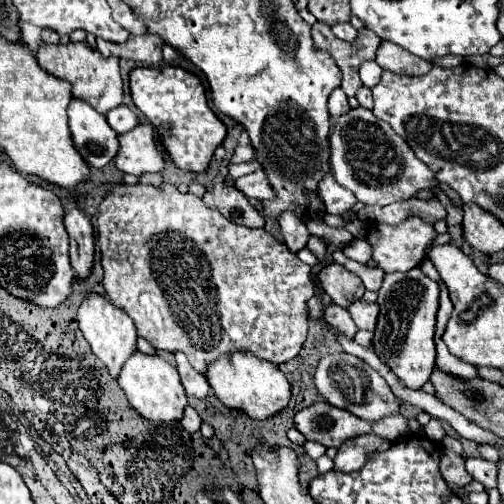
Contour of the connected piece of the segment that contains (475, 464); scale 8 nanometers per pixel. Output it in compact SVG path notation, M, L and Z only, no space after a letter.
M473 457L473 459L467 459L465 467L467 467L467 473L475 481L479 481L485 489L497 487L497 463L491 463L491 461Z

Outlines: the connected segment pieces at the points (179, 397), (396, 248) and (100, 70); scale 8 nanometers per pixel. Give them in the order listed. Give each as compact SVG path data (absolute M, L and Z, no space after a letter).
M135 351L131 359L123 365L123 371L117 377L121 389L125 391L129 403L135 407L137 413L141 413L145 419L151 421L177 421L183 415L183 407L187 405L185 389L179 381L179 373L171 363L167 363L159 355L145 355L141 351Z
M407 219L407 223L399 223L395 227L383 225L383 223L367 225L365 241L373 249L371 261L385 273L393 273L393 271L409 271L409 269L417 267L417 263L421 265L423 257L425 257L425 249L433 243L435 237L437 237L437 233L431 223L423 223L421 219Z
M85 41L67 43L67 45L63 45L63 43L57 43L57 45L43 43L37 49L37 61L45 71L53 73L55 77L69 81L71 87L73 87L71 89L73 95L85 99L87 103L91 103L103 115L109 109L121 105L121 101L123 101L123 81L121 81L119 57L105 59L93 47L89 47Z

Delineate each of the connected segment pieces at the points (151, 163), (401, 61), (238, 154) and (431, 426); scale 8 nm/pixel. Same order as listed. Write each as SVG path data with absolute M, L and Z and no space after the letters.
M139 123L127 133L117 135L119 155L115 155L115 165L123 173L159 173L163 169L163 157L153 141L153 127L149 123Z
M381 41L375 61L383 69L399 73L399 75L425 75L427 71L431 71L431 63L427 63L425 59L419 59L417 55L403 51L403 47L399 47L395 43L387 43L387 41Z
M245 143L245 145L239 145L237 149L235 149L235 155L233 155L233 159L231 159L231 163L241 163L241 161L251 161L251 159L255 159L255 149L249 145L249 143Z
M431 419L431 421L423 427L423 431L425 431L425 435L427 435L429 439L433 439L433 441L441 441L441 439L445 437L443 425L441 425L441 421L437 421L437 419Z

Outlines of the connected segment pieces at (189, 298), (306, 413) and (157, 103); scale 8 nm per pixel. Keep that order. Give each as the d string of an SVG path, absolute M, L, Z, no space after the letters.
M163 183L163 187L155 187L155 185L125 187L125 193L115 197L115 199L109 199L109 195L107 195L105 201L103 201L103 207L99 211L99 217L97 217L97 229L99 229L97 241L99 241L99 249L101 249L101 255L103 255L101 265L103 265L103 271L105 271L103 287L107 291L107 297L111 297L111 301L117 307L127 311L127 315L133 319L133 323L137 327L137 333L141 337L145 337L155 349L165 349L165 351L171 351L171 353L183 351L187 355L189 363L199 373L203 373L207 363L211 363L213 359L227 355L227 353L233 353L233 351L251 351L253 355L267 359L275 365L281 365L281 363L293 359L299 353L299 349L301 349L301 345L307 337L307 321L309 321L307 319L307 299L311 299L311 295L315 295L313 283L309 279L311 267L301 263L297 255L293 255L283 243L279 243L265 229L249 229L249 227L231 223L229 219L219 215L219 211L207 209L205 203L199 197L195 197L189 191L181 193L171 183Z
M317 401L295 413L295 427L309 439L325 447L339 447L343 441L373 433L373 425L351 415L345 409L331 407L327 401Z
M173 65L139 67L131 71L131 97L137 109L155 125L163 149L179 169L203 173L207 171L215 149L227 137L227 127L209 109L205 87L199 77Z

